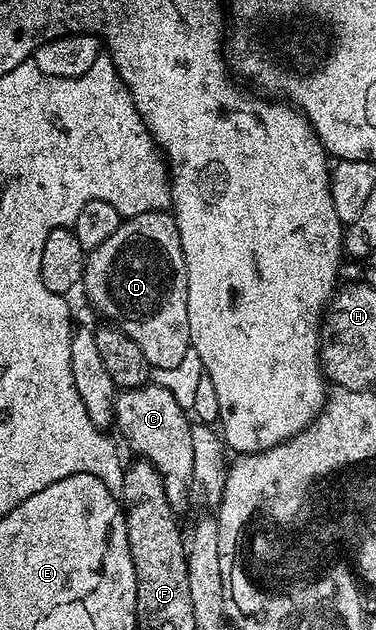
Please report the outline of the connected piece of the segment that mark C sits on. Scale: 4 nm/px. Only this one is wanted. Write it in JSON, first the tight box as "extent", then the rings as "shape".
{"extent":[114,384,193,512],"shape":[[[146,384],[120,389],[115,395],[114,429],[119,429],[120,436],[127,441],[128,448],[135,456],[153,464],[163,481],[165,497],[177,512],[183,512],[187,506],[187,497],[193,494],[192,425],[188,411],[165,388]]]}

